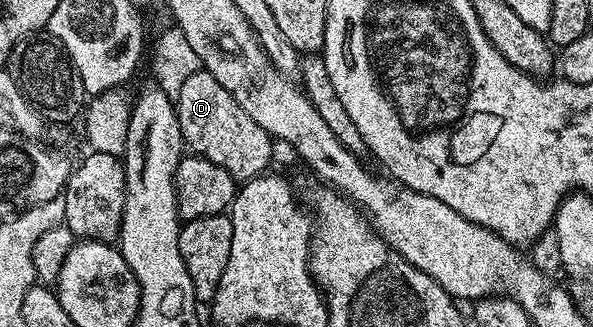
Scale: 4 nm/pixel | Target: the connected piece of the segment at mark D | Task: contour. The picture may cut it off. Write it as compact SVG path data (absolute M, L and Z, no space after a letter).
M204 67L197 69L195 75L183 79L183 87L179 87L175 94L175 104L181 140L190 154L211 159L211 163L219 163L219 167L223 167L238 183L250 181L252 177L260 177L270 168L269 160L273 157L274 138L270 137L267 131L263 131L263 127L259 127L259 123L255 123L255 119L251 119L251 115L247 115L243 107L239 107L231 91L227 91L227 87L223 87L223 83L219 83L219 79L215 79L215 75L208 73Z

